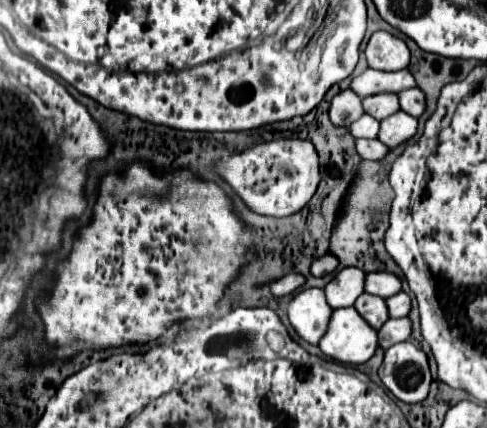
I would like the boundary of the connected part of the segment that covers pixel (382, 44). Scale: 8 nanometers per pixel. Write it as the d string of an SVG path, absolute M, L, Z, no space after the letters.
M383 30L371 34L365 48L367 64L373 70L403 70L409 64L409 48L407 44Z

